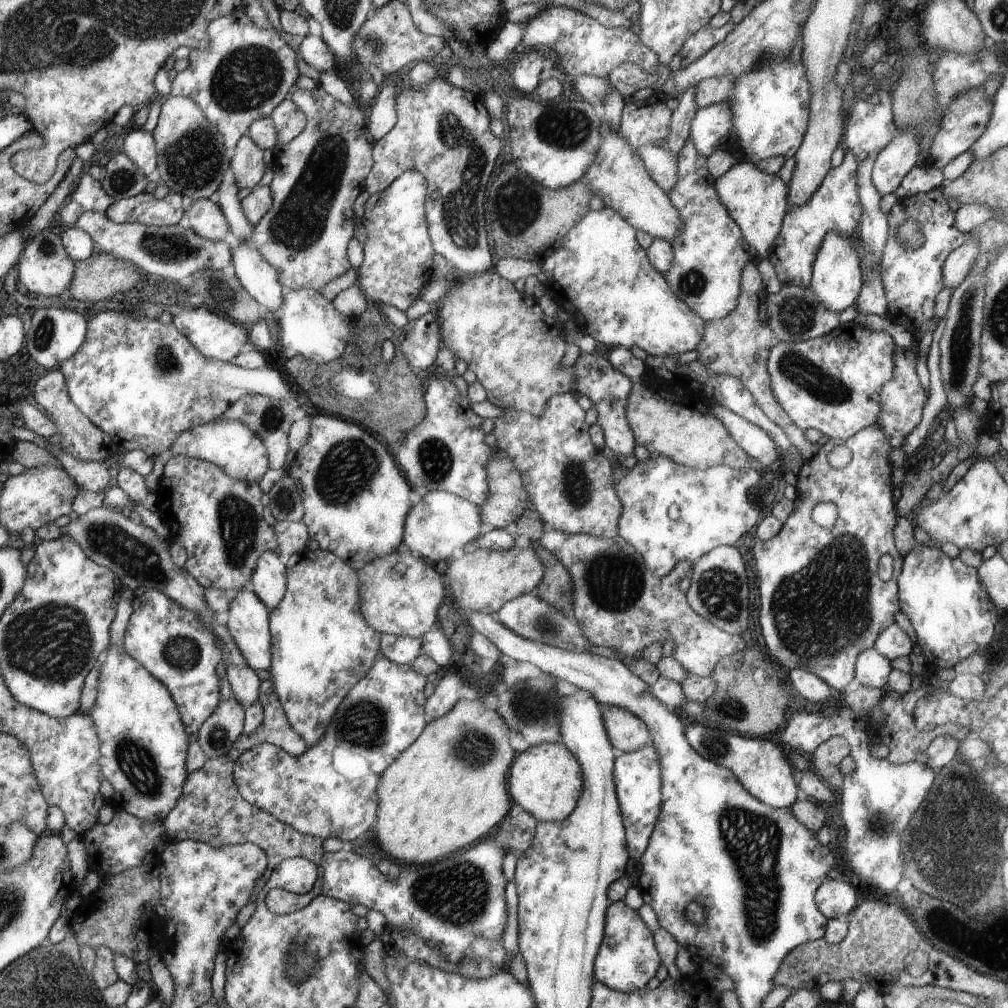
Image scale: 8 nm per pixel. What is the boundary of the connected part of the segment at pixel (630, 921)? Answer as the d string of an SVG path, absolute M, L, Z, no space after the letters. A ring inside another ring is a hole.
M624 901L610 903L605 920L605 940L596 958L596 980L627 994L644 988L660 968L661 956L658 956L656 949L652 932L644 926L638 912L628 908Z

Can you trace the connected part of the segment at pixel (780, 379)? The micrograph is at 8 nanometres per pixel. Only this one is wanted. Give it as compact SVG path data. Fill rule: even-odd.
M852 322L848 329L845 326L840 326L823 337L816 337L795 343L786 341L776 342L769 356L769 373L772 377L773 392L776 394L777 400L781 403L781 407L793 419L794 424L798 425L801 429L805 429L807 432L808 430L820 431L821 434L826 434L830 439L835 440L847 440L863 428L876 424L881 412L881 388L893 378L894 370L894 340L888 334L884 334L884 332L869 330L855 322Z

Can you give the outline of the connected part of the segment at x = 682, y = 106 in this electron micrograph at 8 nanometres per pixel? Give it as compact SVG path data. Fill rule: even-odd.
M697 86L687 88L680 96L678 106L671 114L670 134L661 142L662 146L678 156L691 133L691 122L697 115L698 103L695 101Z

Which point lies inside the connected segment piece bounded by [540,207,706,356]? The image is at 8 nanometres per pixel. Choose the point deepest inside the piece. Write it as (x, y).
(600, 274)

